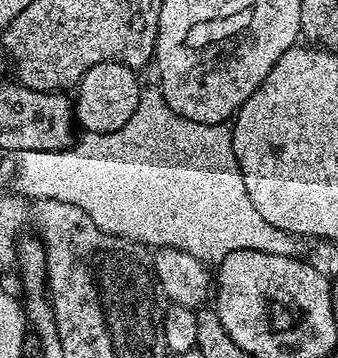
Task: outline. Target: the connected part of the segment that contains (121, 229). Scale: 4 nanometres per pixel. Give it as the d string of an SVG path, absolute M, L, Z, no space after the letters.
M145 86L140 92L138 109L134 113L134 117L130 117L130 121L126 121L126 125L122 125L122 129L104 133L104 155L100 157L100 177L102 177L100 179L100 199L102 199L102 203L100 203L100 215L104 215L103 232L110 232L114 236L122 236L150 247L182 249L184 252L198 257L199 260L209 265L219 264L221 259L226 258L226 256L235 251L265 251L266 253L274 253L275 255L290 256L297 254L297 240L293 236L271 227L260 216L258 209L254 209L254 205L250 201L250 193L246 193L246 181L242 177L240 166L237 163L237 157L234 156L231 130L224 123L200 124L188 120L181 115L177 115L168 107L159 86Z

